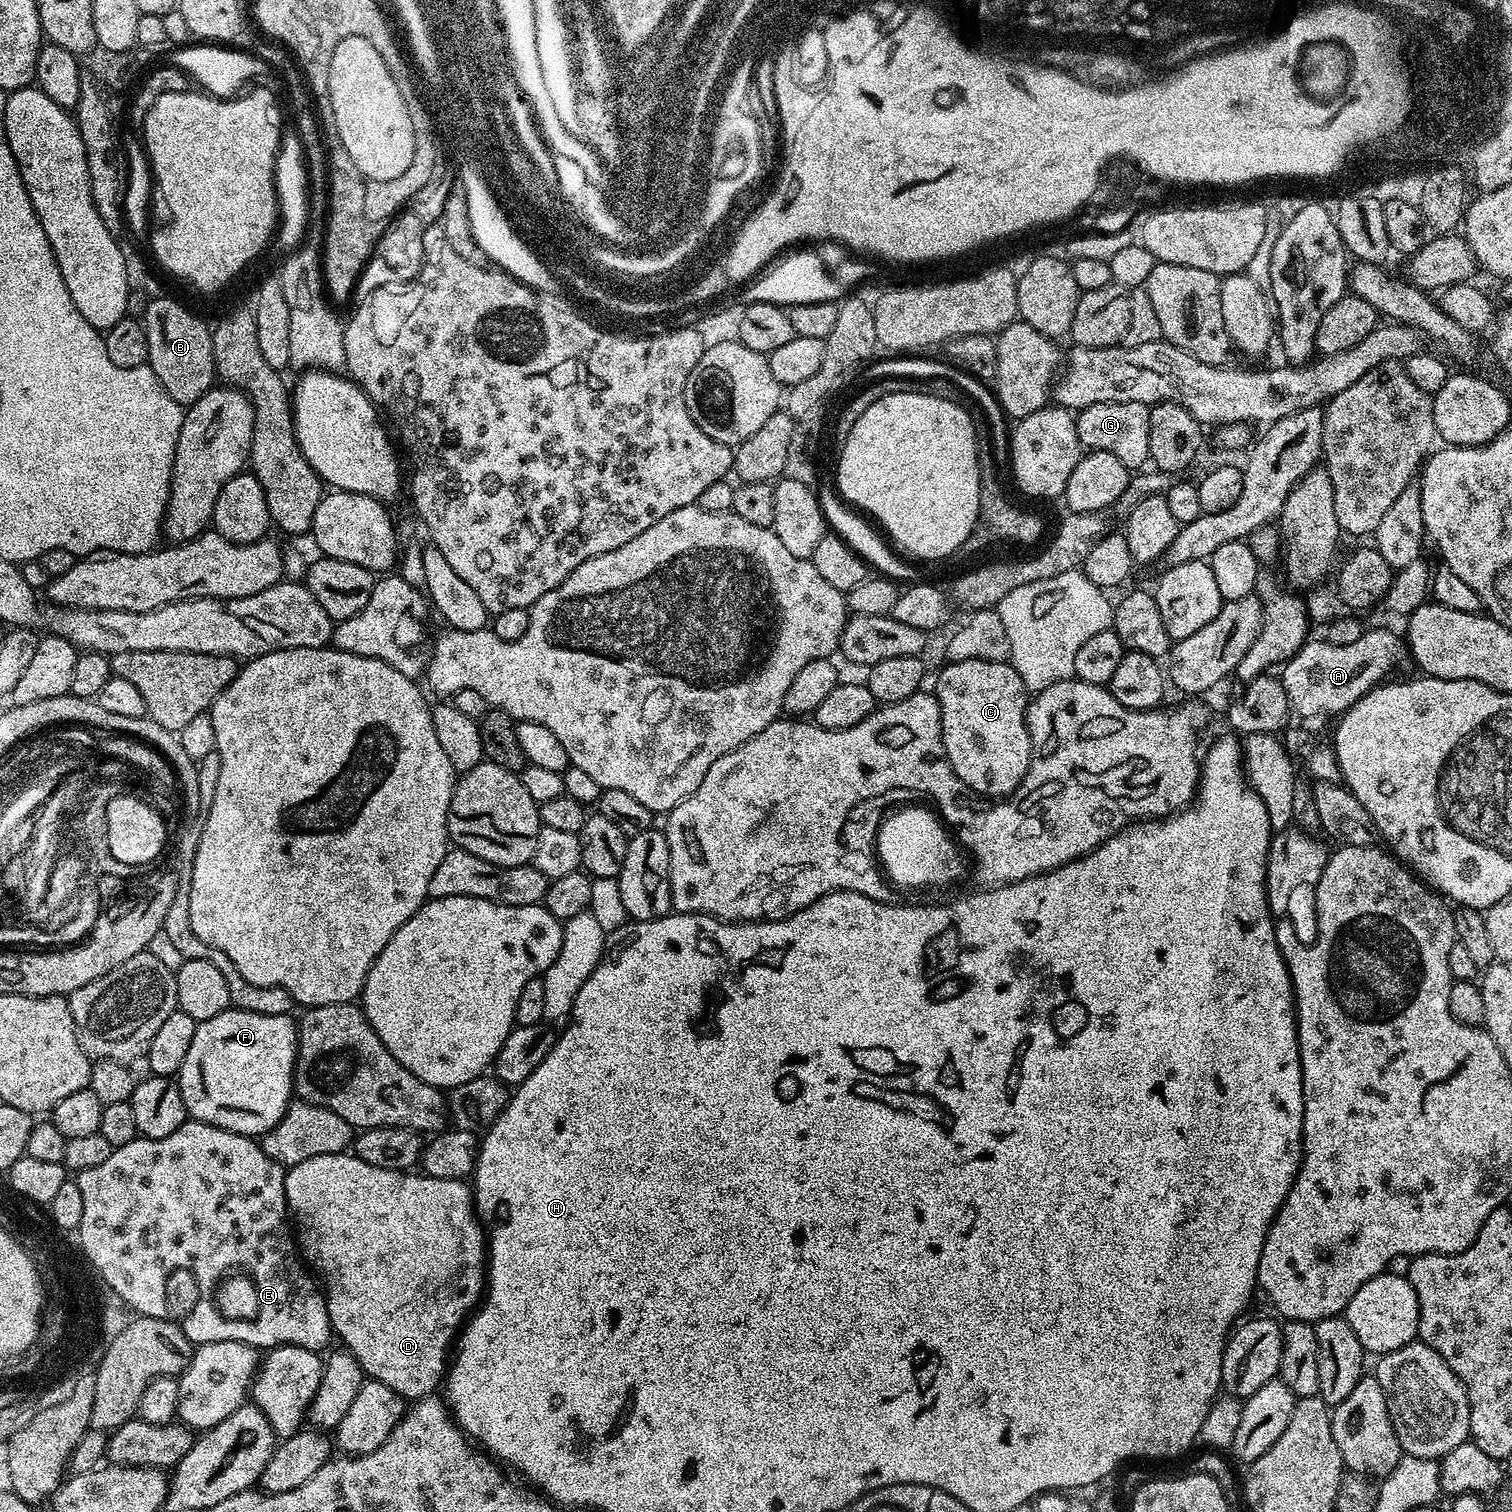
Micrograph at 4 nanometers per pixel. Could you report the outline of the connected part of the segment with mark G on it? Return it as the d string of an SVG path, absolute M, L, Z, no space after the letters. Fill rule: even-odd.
M1094 402L1094 406L1079 409L1075 417L1081 449L1114 454L1114 458L1118 458L1118 462L1122 462L1122 466L1126 466L1129 470L1143 469L1149 463L1151 413L1151 407L1142 402Z

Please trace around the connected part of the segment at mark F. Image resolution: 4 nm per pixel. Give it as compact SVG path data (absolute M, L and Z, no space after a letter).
M229 1007L227 1012L199 1021L194 1030L194 1042L190 1042L190 1050L186 1053L178 1077L182 1102L189 1117L227 1132L237 1132L239 1136L253 1138L262 1138L274 1126L278 1126L294 1100L292 1075L296 1069L298 1024L292 1019L291 1015L267 1016Z

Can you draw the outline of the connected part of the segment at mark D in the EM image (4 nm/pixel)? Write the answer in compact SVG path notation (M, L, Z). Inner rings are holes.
M347 1151L338 1154L322 1154L318 1158L306 1158L306 1162L298 1162L291 1165L284 1173L284 1189L286 1190L286 1202L291 1219L294 1221L294 1236L298 1241L299 1251L302 1253L303 1259L307 1261L313 1269L314 1267L320 1271L319 1279L322 1281L323 1291L326 1293L328 1301L328 1317L330 1318L330 1326L337 1341L341 1340L343 1347L354 1354L354 1358L358 1358L358 1362L362 1366L365 1377L369 1380L377 1380L386 1386L390 1386L390 1390L394 1390L398 1395L403 1396L405 1401L415 1402L423 1396L431 1396L437 1391L436 1387L441 1387L442 1381L445 1379L446 1373L450 1367L450 1353L453 1351L454 1345L457 1343L458 1337L468 1319L473 1312L476 1311L481 1303L482 1297L486 1292L486 1261L488 1258L488 1249L486 1247L486 1229L480 1222L480 1217L476 1214L476 1202L474 1192L471 1187L463 1180L447 1180L446 1178L430 1178L423 1174L409 1174L408 1172L395 1172L394 1170L382 1170L378 1166L370 1166L366 1162L362 1162L354 1154Z

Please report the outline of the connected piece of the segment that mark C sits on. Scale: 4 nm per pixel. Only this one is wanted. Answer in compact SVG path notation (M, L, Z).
M953 660L943 665L945 668L941 670L940 677L936 680L936 688L934 687L934 695L940 704L940 729L942 730L942 745L943 759L948 761L948 765L954 770L954 774L958 774L958 778L964 783L965 789L969 793L975 794L980 798L1008 798L1015 792L1020 783L1024 781L1024 776L1028 772L1028 767L1032 761L1032 739L1028 733L1028 725L1030 723L1030 696L1024 687L1022 678L1015 670L1012 669L1011 663L1005 662L990 662L989 660Z

